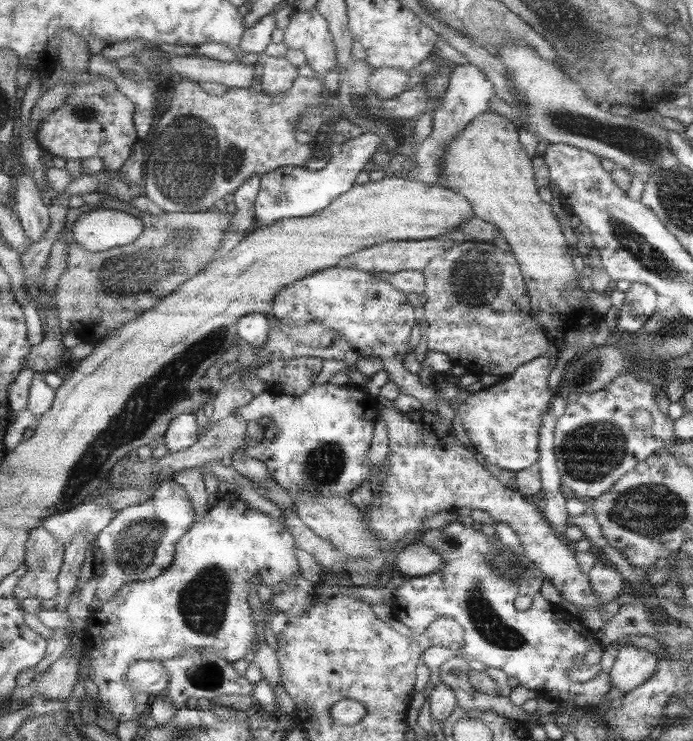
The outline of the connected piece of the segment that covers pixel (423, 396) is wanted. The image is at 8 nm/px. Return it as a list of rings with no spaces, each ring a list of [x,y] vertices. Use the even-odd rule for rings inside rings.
[[[342,266],[316,272],[284,289],[275,300],[272,314],[290,326],[323,322],[348,339],[363,358],[382,359],[389,380],[398,384],[400,394],[414,396],[423,405],[436,395],[436,388],[423,385],[416,374],[404,368],[404,356],[412,352],[410,330],[416,324],[414,306],[408,304],[402,291],[376,274]]]

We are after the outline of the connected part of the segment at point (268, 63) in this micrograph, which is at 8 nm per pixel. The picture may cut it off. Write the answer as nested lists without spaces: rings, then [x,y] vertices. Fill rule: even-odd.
[[[266,52],[260,54],[260,62],[265,68],[260,87],[266,94],[278,96],[293,90],[294,83],[299,77],[298,66],[290,64],[286,56],[272,57]]]

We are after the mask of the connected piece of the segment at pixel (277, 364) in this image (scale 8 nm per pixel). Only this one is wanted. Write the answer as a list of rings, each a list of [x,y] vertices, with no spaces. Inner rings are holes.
[[[322,358],[278,359],[260,367],[255,374],[275,395],[302,396],[315,385],[314,378],[322,368]]]

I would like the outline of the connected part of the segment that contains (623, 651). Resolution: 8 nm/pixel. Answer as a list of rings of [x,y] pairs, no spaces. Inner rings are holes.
[[[629,642],[620,643],[614,664],[608,672],[610,682],[624,696],[654,676],[656,667],[656,654]]]

